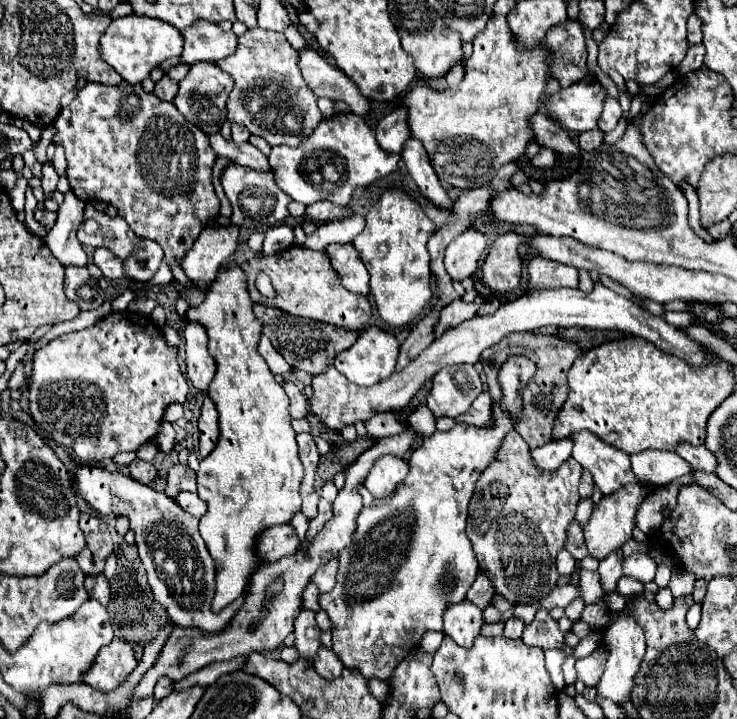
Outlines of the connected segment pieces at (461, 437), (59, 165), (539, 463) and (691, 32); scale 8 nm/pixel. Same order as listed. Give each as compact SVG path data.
M526 356L508 358L498 372L502 400L492 404L492 426L476 428L458 424L448 432L436 430L426 436L422 446L412 452L408 460L410 472L396 486L394 494L384 500L376 500L376 504L360 512L354 540L338 558L338 582L328 594L320 594L320 606L328 612L334 626L332 650L344 666L358 668L368 678L388 680L388 676L392 676L392 668L396 668L396 664L400 664L400 660L418 646L426 630L442 630L442 614L446 606L464 600L478 574L478 560L464 532L468 504L480 472L490 464L492 456L496 456L504 436L514 430L514 424L522 414L522 390L532 380L532 374L536 374L536 364L532 360Z
M55 145L55 154L52 164L59 177L66 175L67 161L64 149L61 145Z
M560 440L560 442L548 442L536 450L532 450L532 460L536 468L540 470L556 470L564 460L568 460L572 454L572 440Z
M692 14L688 18L688 44L700 44L702 42L702 22L700 18L696 18L696 14Z

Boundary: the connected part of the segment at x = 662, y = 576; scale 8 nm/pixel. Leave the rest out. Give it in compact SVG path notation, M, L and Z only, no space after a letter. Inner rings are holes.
M658 564L658 570L656 570L656 578L654 578L654 582L658 584L658 588L666 588L668 582L670 582L670 576L672 576L672 568L666 566L666 564Z

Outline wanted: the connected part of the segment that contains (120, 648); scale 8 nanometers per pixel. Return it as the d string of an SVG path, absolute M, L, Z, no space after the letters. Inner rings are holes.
M114 638L112 644L104 646L98 652L96 662L92 664L84 680L88 686L96 690L110 692L122 686L136 666L138 666L138 660L134 656L134 648L128 642Z

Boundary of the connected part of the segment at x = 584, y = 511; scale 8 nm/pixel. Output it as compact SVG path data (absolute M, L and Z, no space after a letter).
M580 500L580 504L578 504L578 512L576 512L576 522L578 522L582 528L588 524L590 514L592 514L592 508L594 508L592 500Z

